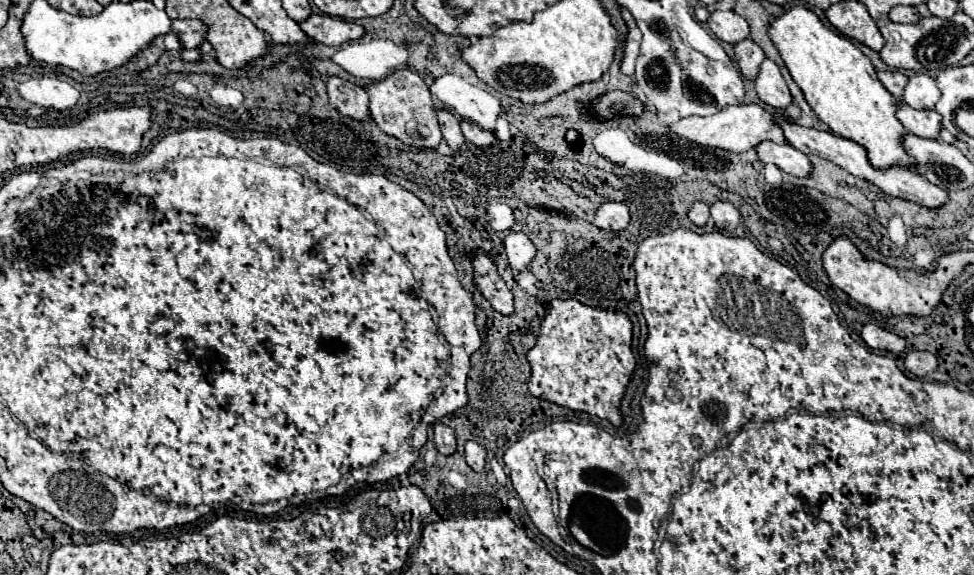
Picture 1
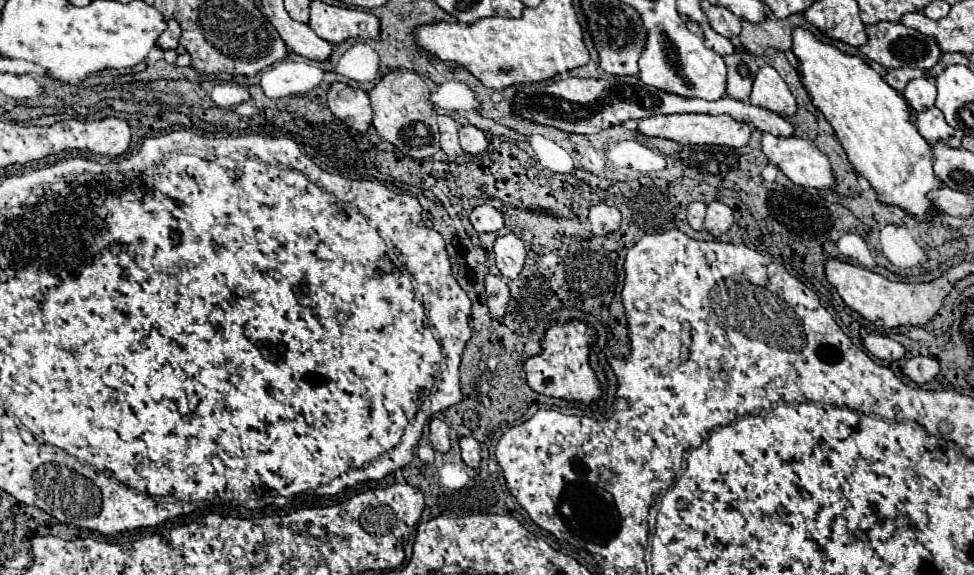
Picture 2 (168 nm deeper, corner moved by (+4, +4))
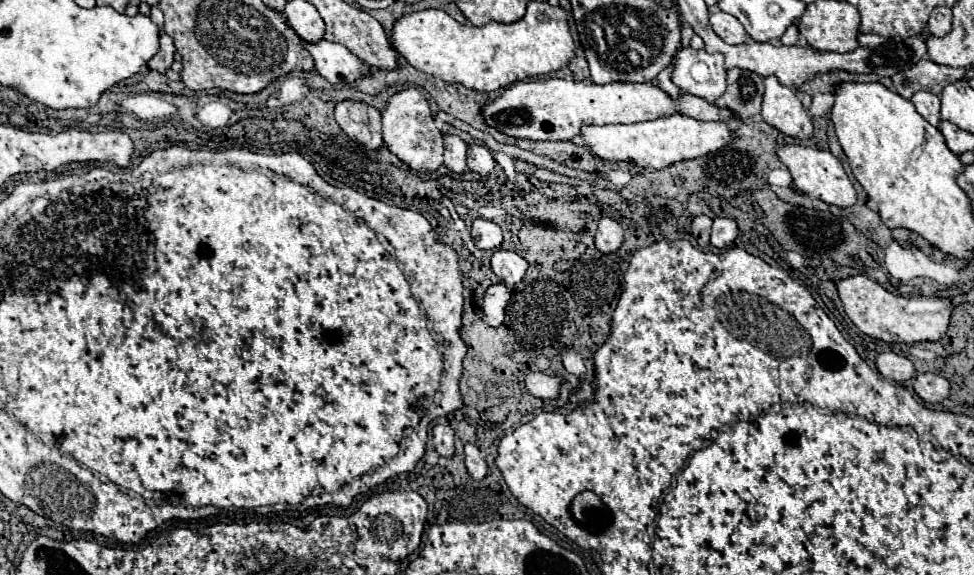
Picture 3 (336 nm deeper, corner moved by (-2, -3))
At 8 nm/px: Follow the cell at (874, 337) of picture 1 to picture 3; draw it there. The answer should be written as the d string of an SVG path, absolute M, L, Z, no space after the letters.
M883 352L883 354L879 354L879 358L877 358L877 370L885 378L895 380L895 382L905 382L905 380L915 378L913 362L909 358L903 358L903 356L895 354L895 352Z

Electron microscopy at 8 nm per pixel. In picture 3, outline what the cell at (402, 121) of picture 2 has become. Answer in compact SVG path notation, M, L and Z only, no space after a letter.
M407 88L391 96L381 116L383 116L385 146L411 170L419 174L431 174L443 164L443 134L435 126L435 120L429 110L429 102L417 88Z

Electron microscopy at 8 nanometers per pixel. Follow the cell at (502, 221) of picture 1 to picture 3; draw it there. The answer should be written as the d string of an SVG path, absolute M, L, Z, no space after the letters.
M477 218L473 222L471 236L473 236L473 242L479 250L495 250L501 246L501 240L503 240L501 228L485 218Z

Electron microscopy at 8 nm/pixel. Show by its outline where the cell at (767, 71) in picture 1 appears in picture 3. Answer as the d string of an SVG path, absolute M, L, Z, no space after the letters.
M765 78L765 94L763 94L763 120L783 132L785 136L807 140L813 136L813 122L803 108L801 100L787 86L781 86L777 78Z

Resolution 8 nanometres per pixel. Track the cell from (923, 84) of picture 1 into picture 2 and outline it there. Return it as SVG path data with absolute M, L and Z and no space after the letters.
M931 77L913 79L907 83L907 87L903 91L903 97L909 101L909 105L915 111L929 109L935 103L935 95L937 95L937 89L935 89L935 81Z

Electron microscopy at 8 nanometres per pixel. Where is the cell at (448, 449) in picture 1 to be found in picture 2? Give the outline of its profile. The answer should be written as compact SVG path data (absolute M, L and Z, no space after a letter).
M431 419L431 433L429 433L429 441L433 445L433 449L437 451L449 451L449 425L443 423L441 419Z

